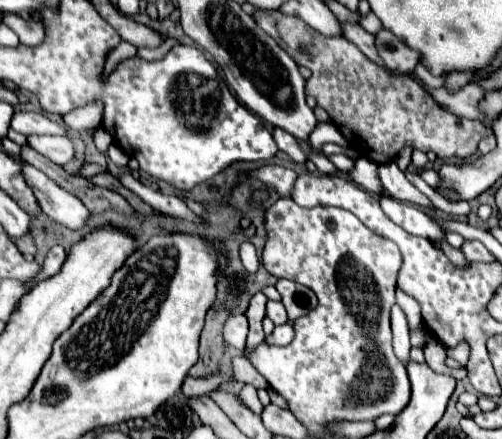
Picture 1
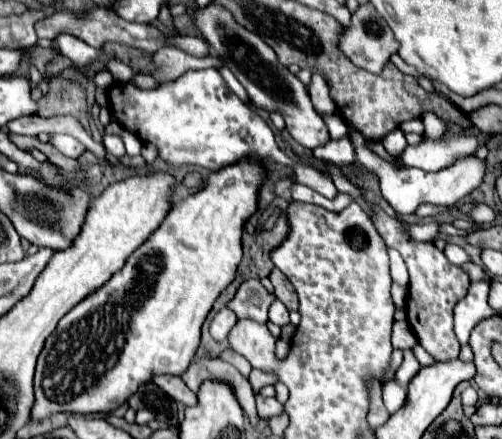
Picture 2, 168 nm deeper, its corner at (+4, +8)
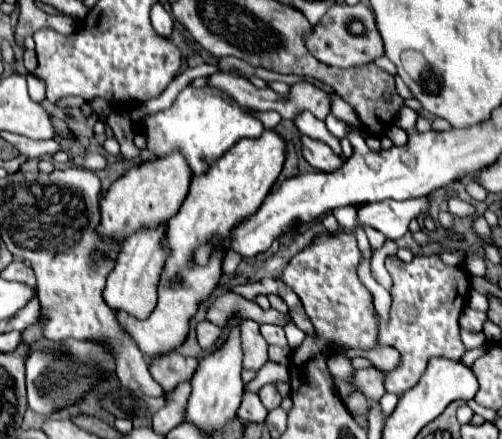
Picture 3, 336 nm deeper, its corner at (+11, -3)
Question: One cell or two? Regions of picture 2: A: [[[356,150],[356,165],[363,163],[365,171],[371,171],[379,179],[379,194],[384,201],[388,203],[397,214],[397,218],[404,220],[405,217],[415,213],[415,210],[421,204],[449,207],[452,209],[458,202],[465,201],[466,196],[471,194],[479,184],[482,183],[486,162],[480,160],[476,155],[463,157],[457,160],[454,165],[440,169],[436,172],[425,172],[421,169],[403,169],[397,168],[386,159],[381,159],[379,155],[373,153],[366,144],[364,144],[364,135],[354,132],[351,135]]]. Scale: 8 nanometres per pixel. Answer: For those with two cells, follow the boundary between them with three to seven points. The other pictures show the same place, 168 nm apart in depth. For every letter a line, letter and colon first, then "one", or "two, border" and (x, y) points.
A: one

